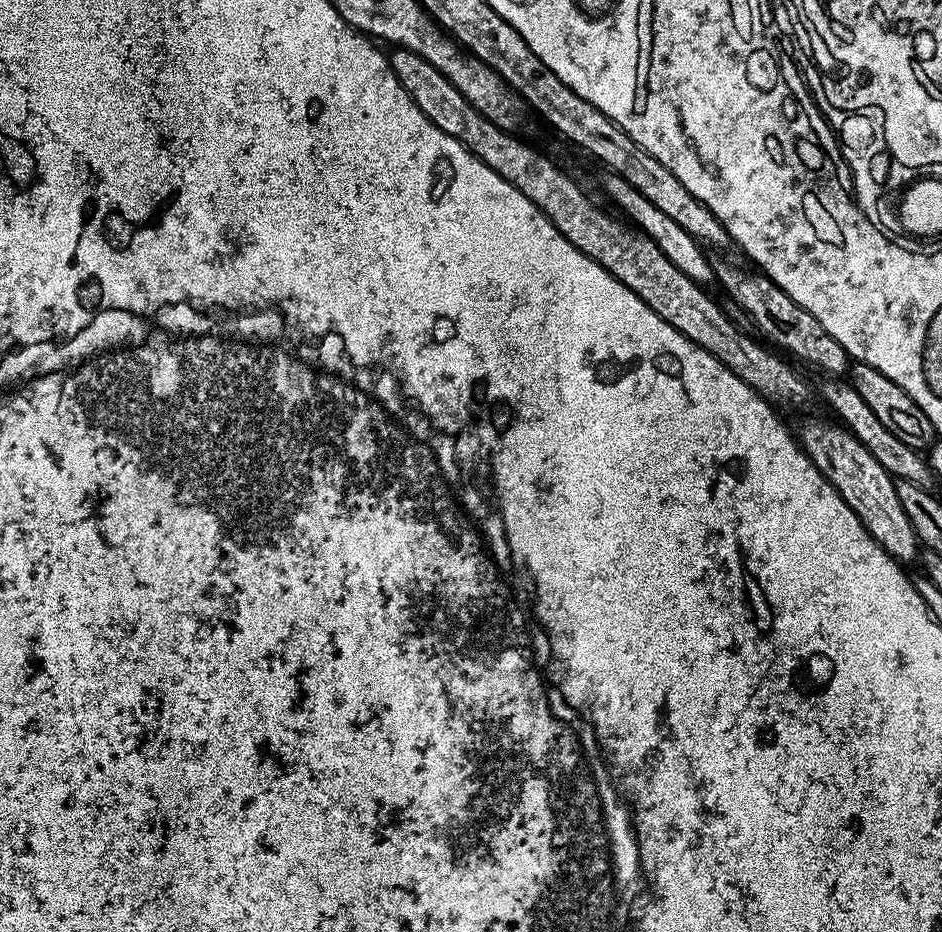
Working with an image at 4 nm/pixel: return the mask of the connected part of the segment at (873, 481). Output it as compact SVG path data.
M828 420L806 421L798 431L800 447L824 475L826 482L838 490L846 506L854 510L874 542L878 542L878 546L882 546L882 550L886 550L886 554L893 556L901 565L908 566L916 551L918 556L922 545L916 538L914 526L910 526L910 518L906 518L906 510L902 510L902 502L898 502L896 480L847 428Z

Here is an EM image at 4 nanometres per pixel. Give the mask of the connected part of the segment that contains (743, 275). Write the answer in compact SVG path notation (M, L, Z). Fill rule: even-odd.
M724 254L713 255L711 261L715 283L724 287L725 294L729 296L727 299L748 315L754 328L756 324L755 331L769 345L775 346L789 357L792 355L793 361L801 360L802 363L817 368L824 372L820 374L828 378L840 378L849 371L850 357L844 347L829 334L822 322L818 322L818 318L814 318L814 314L810 314L810 310L798 306L798 302L794 302L794 298L783 292L770 277L756 270L752 270L752 273L743 272L738 265L731 264Z

